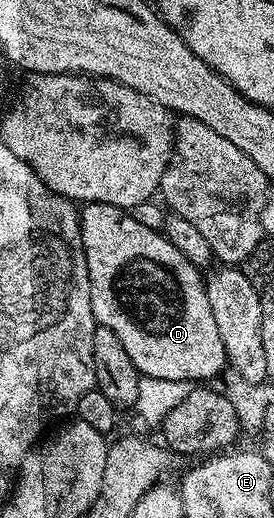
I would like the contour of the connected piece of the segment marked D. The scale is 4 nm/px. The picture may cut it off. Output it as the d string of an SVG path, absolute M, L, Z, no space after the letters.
M89 202L79 210L79 235L83 241L85 260L89 268L89 284L91 285L91 307L96 323L109 332L117 335L117 340L129 352L129 360L139 369L140 375L145 378L156 378L157 380L181 380L192 384L203 384L206 378L215 378L222 372L223 366L228 365L225 344L221 344L221 336L217 333L217 323L213 320L213 308L209 308L209 296L207 295L207 283L200 267L194 266L189 259L173 244L169 244L167 237L153 228L145 228L145 224L137 224L130 212L122 210L119 206L105 204L104 202Z

